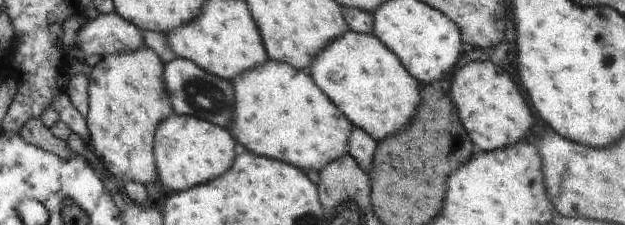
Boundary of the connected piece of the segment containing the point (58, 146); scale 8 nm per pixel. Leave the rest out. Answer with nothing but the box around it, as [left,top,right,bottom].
[19,118,74,159]

